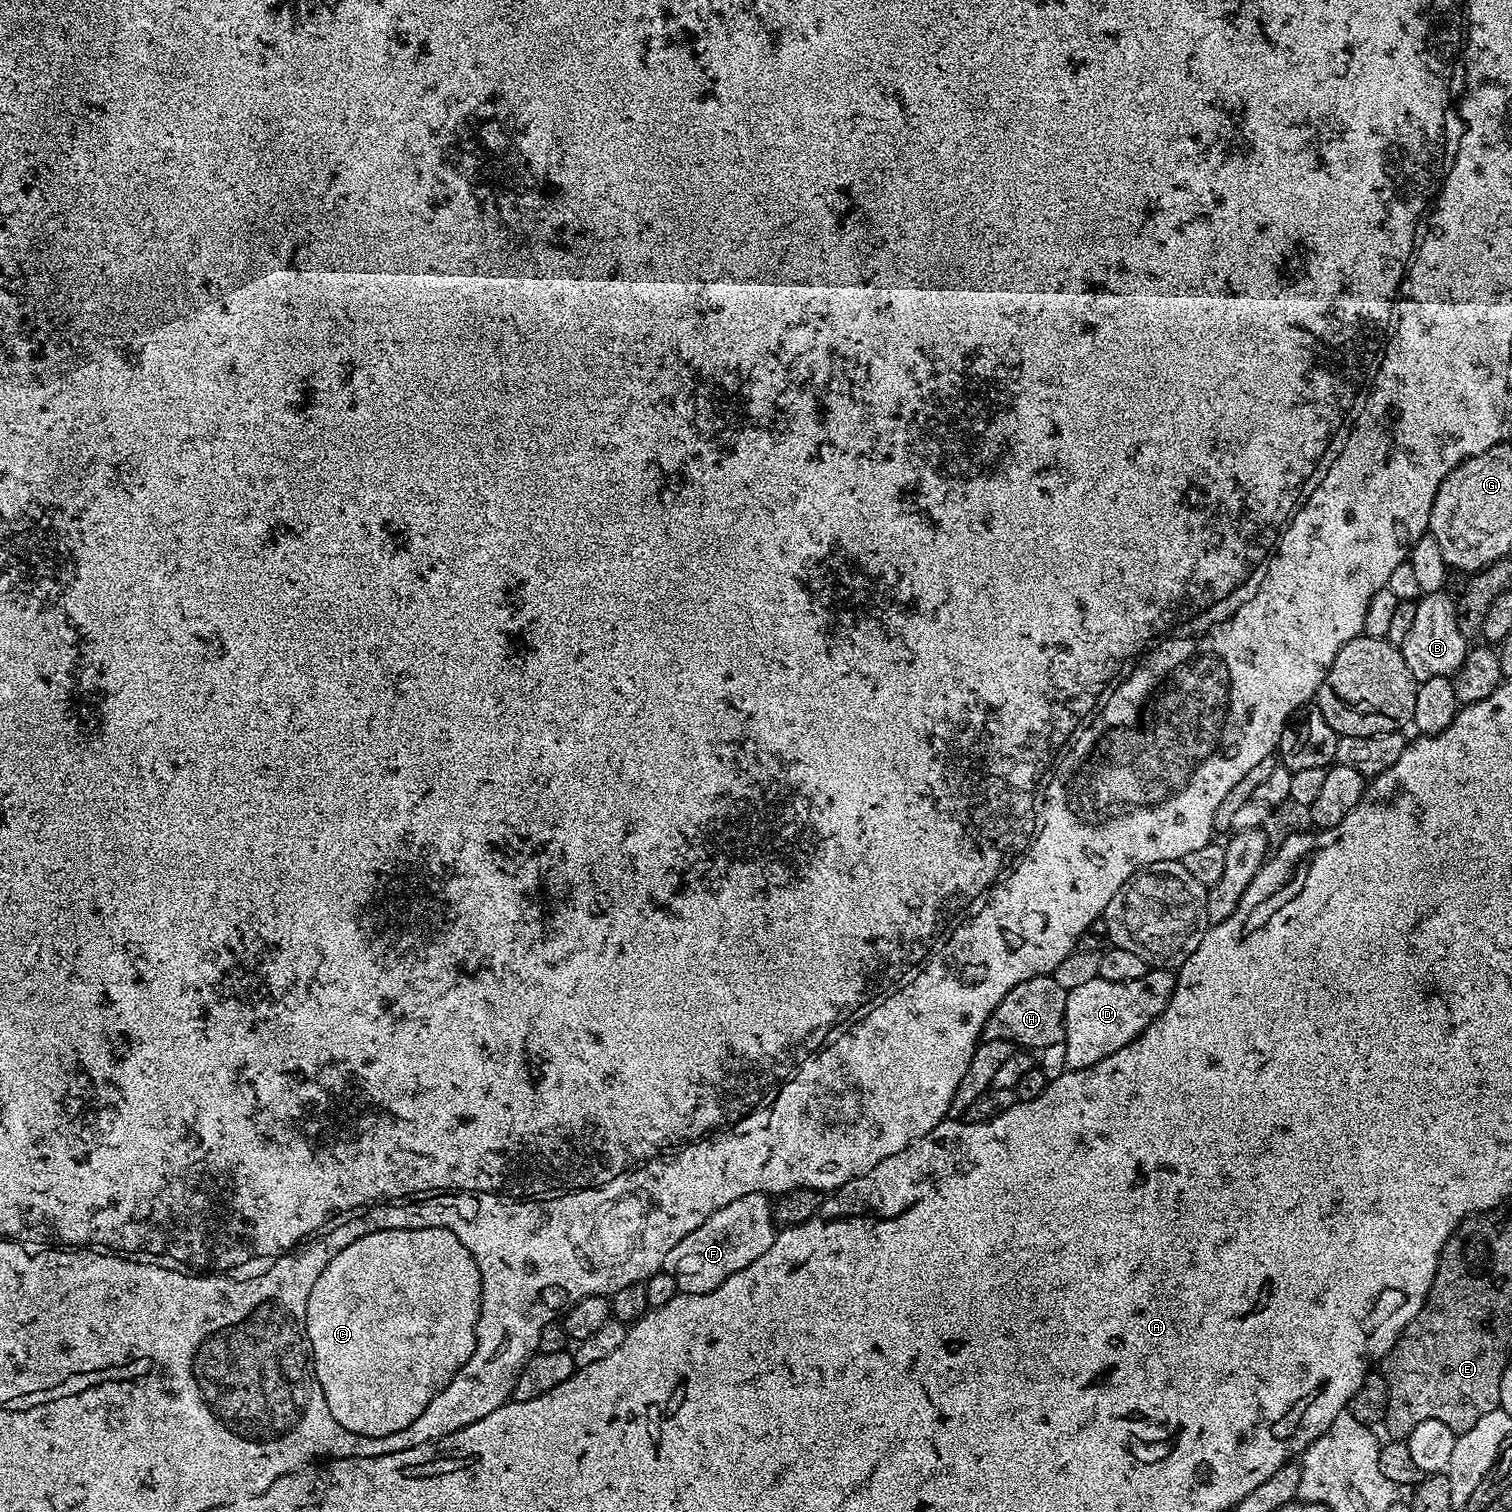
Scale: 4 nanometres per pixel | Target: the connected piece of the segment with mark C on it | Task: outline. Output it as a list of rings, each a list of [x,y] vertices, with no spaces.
[[[395,1228],[394,1230],[378,1230],[374,1234],[366,1234],[346,1250],[334,1254],[330,1262],[326,1262],[326,1270],[318,1274],[318,1282],[314,1282],[314,1290],[310,1290],[310,1298],[306,1302],[306,1334],[312,1347],[312,1365],[316,1371],[318,1382],[322,1386],[322,1394],[326,1398],[326,1406],[330,1406],[330,1414],[334,1414],[334,1422],[338,1426],[346,1426],[354,1434],[362,1434],[370,1438],[382,1438],[386,1434],[398,1434],[398,1430],[406,1430],[426,1406],[441,1392],[458,1374],[460,1367],[474,1354],[476,1349],[476,1323],[480,1317],[480,1271],[466,1246],[458,1242],[456,1235],[445,1228]]]

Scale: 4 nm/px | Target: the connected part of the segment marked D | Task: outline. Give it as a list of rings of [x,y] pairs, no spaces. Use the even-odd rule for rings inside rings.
[[[1149,967],[1142,978],[1134,978],[1134,982],[1110,982],[1103,980],[1100,975],[1096,976],[1090,982],[1082,986],[1074,986],[1067,989],[1068,997],[1066,998],[1066,1018],[1064,1019],[1064,1039],[1066,1046],[1066,1062],[1068,1068],[1089,1068],[1102,1058],[1122,1050],[1134,1038],[1138,1038],[1166,1010],[1170,998],[1174,994],[1176,985],[1176,972],[1170,968]]]

